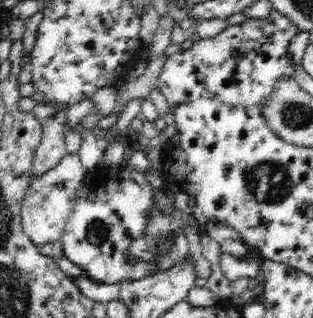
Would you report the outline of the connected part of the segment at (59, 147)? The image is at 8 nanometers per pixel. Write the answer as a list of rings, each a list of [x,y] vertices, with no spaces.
[[[37,103],[32,113],[43,126],[41,144],[32,159],[32,175],[43,175],[53,169],[67,155],[65,145],[65,109],[55,109],[53,103]]]

